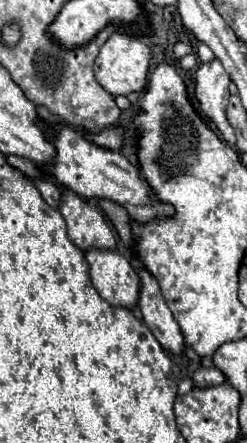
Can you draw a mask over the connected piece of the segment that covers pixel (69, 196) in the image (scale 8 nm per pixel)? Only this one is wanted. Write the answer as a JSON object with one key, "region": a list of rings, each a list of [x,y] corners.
{"region":[[[62,189],[62,203],[58,209],[68,225],[70,241],[82,251],[90,247],[114,249],[116,241],[112,229],[104,221],[104,215],[94,209],[88,201],[70,189]]]}

